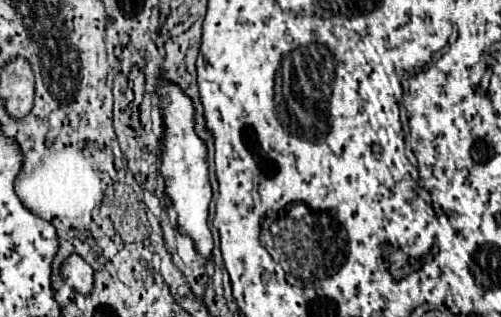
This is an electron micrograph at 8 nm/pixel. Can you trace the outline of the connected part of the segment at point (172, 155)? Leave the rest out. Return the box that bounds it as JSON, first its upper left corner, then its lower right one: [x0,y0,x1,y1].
[157,83,213,259]

